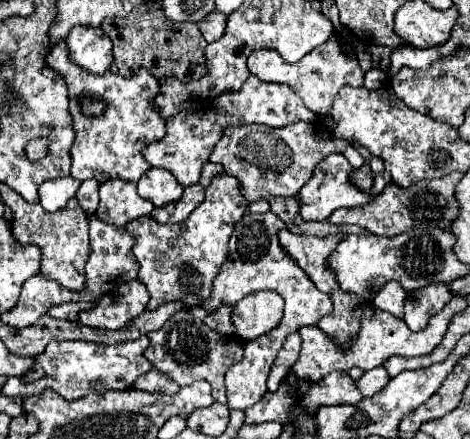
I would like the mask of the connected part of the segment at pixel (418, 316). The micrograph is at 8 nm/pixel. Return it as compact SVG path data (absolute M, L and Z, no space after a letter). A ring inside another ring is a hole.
M429 285L423 287L421 291L407 293L405 299L405 323L409 325L411 331L421 331L427 327L429 319L439 313L453 295L449 295L447 285Z

